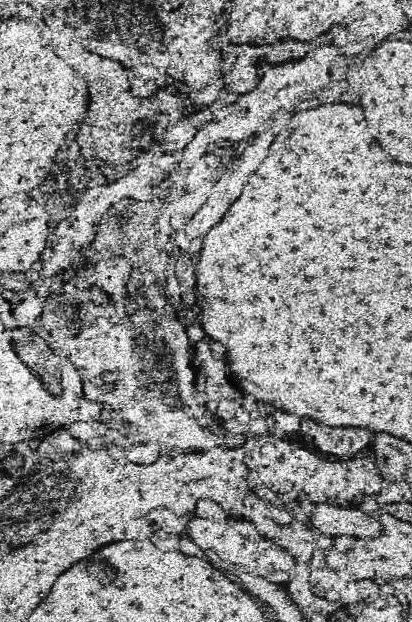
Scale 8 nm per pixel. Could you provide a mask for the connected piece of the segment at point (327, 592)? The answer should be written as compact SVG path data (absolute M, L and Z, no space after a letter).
M322 567L322 569L312 569L310 573L310 585L312 587L318 587L322 589L324 597L330 599L330 601L338 601L346 589L348 589L348 583L344 579L340 579L332 569L328 567Z

